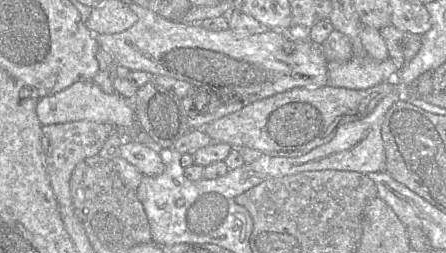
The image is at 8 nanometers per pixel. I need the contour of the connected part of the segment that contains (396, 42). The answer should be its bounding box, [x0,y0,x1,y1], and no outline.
[379,24,422,70]

